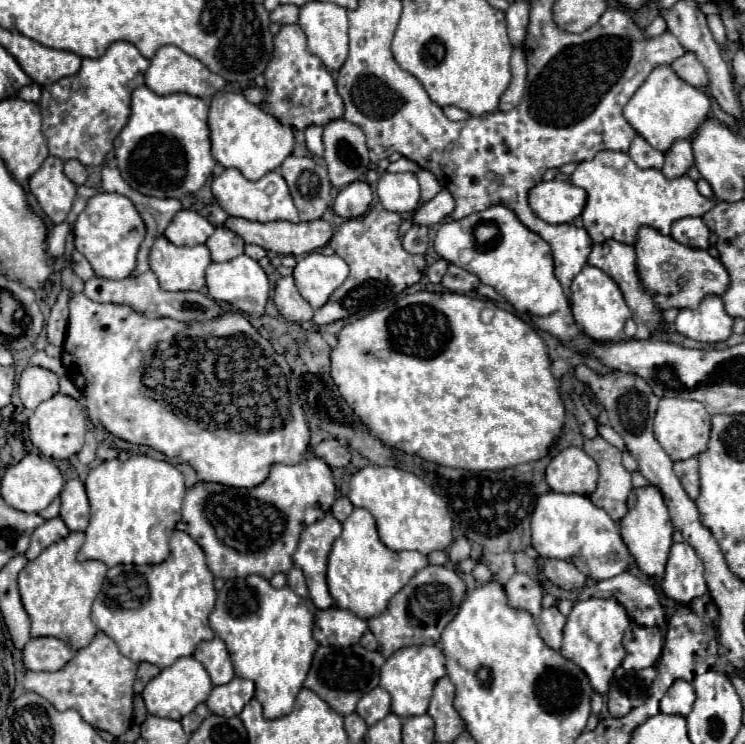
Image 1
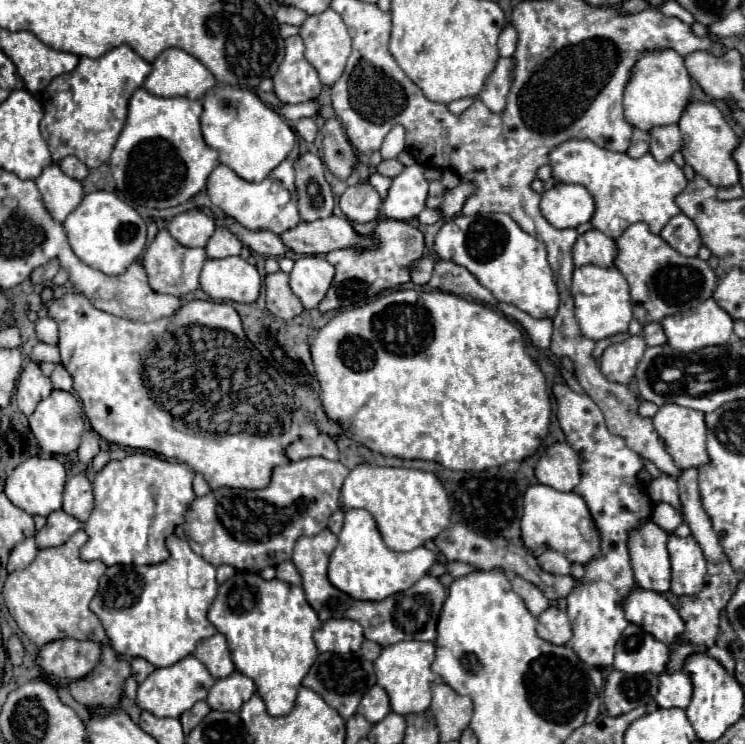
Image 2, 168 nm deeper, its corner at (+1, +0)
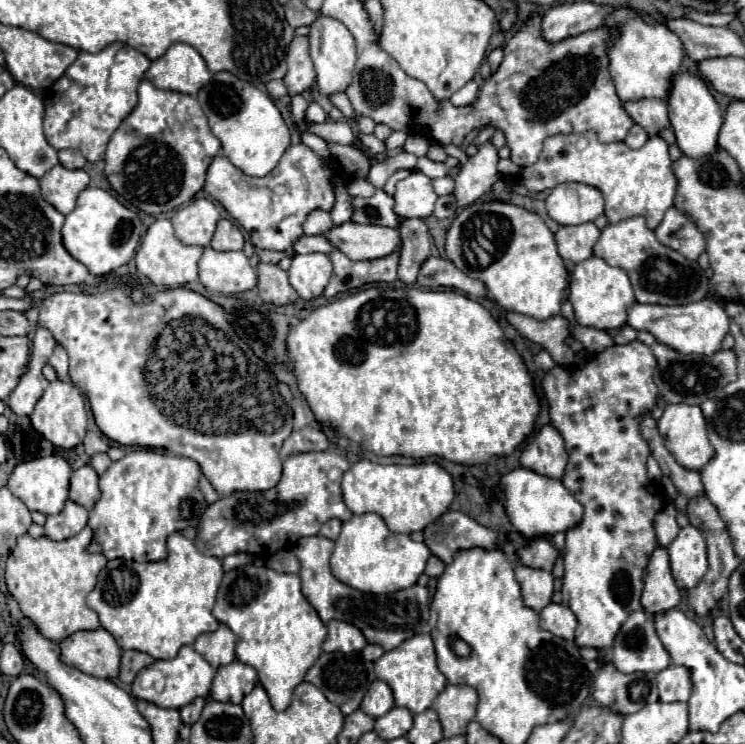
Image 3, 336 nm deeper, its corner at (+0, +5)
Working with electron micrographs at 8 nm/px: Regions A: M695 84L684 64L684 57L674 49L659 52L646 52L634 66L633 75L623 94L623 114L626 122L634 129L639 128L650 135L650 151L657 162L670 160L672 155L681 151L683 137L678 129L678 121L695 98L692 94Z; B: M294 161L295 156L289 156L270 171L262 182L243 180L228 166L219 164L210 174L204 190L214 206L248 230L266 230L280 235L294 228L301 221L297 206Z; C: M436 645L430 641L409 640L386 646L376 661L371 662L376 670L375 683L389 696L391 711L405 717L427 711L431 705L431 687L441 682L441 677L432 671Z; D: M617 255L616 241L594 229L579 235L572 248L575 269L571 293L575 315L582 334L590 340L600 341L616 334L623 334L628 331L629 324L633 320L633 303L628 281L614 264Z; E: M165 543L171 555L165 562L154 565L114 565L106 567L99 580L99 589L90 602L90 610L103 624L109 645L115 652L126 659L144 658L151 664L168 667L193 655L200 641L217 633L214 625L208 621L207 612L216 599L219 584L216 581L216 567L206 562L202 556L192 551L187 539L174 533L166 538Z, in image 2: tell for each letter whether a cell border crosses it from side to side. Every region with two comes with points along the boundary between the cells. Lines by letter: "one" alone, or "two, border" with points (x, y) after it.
A: two, border (676, 125), (674, 123), (655, 125), (648, 134)
B: one
C: one
D: two, border (575, 267), (587, 263), (597, 264), (601, 267), (614, 267)
E: one

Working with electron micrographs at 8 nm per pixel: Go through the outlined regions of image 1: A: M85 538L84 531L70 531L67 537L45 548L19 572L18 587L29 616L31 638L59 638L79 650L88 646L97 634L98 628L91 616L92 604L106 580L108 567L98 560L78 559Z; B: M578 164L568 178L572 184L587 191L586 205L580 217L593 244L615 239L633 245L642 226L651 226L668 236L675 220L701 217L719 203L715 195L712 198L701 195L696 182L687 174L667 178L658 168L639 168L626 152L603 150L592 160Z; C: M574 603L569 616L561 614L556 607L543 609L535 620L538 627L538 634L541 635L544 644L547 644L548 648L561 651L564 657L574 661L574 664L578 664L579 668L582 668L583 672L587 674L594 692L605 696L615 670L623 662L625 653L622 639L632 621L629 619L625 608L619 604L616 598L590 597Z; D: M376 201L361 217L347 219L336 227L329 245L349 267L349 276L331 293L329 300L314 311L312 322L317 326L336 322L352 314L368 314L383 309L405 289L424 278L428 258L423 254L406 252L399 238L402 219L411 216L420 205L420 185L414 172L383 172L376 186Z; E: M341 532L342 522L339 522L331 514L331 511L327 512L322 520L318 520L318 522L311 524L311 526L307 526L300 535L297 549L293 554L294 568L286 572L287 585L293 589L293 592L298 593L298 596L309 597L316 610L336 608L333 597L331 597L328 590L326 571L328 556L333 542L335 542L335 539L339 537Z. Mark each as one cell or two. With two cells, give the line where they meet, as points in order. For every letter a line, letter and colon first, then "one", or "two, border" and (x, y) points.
A: one
B: one
C: two, border (566, 616), (562, 629), (560, 650)
D: two, border (375, 201), (379, 202), (387, 210), (396, 211), (404, 216)
E: two, border (294, 567), (305, 578), (308, 596)

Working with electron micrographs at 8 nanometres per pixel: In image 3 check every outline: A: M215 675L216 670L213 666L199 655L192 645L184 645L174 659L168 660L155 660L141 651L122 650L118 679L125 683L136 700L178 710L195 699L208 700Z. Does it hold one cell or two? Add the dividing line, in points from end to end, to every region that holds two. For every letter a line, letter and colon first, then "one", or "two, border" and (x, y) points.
A: two, border (156, 660), (145, 666), (134, 677), (128, 688)

